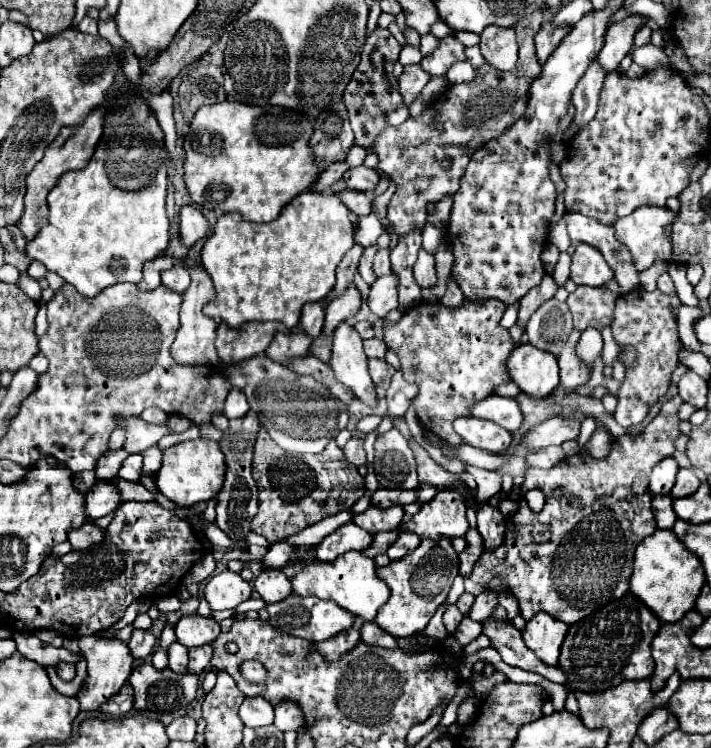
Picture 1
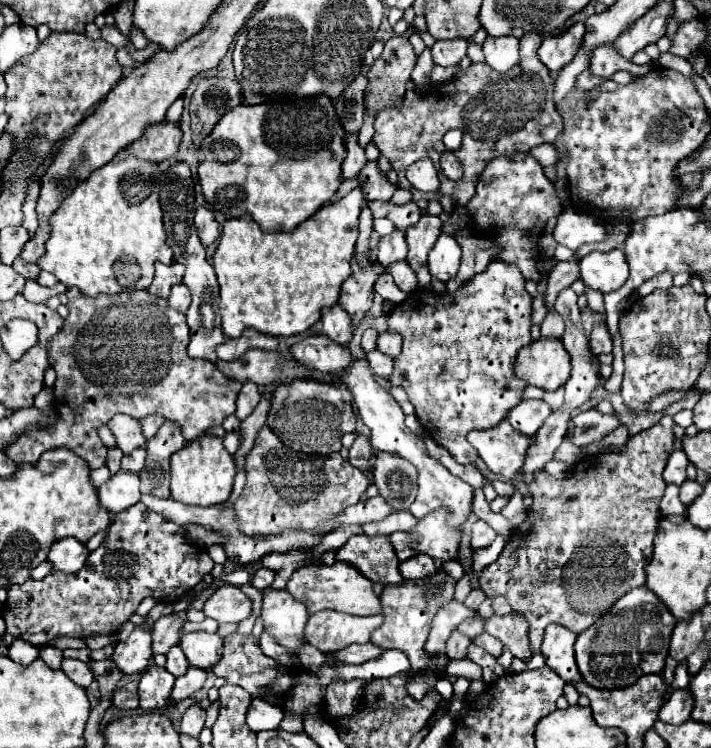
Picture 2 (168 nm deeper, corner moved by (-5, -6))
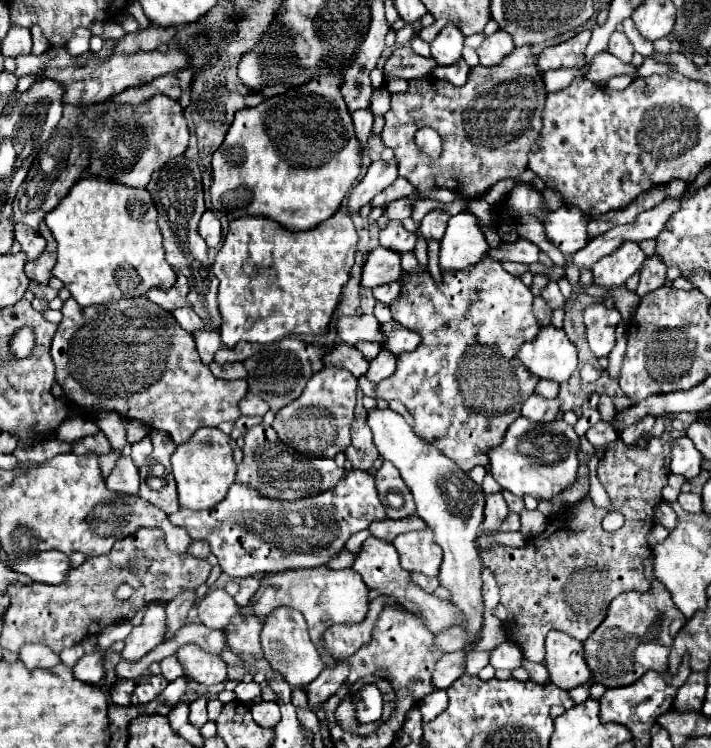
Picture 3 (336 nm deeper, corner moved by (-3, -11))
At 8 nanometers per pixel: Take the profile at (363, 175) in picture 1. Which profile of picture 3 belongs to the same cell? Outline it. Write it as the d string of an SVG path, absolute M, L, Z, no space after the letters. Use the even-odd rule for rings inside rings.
M397 178L389 188L385 188L381 194L377 194L371 204L373 206L383 206L383 204L389 204L393 200L399 200L399 198L405 198L405 196L413 196L417 190L413 184L409 184L405 178Z

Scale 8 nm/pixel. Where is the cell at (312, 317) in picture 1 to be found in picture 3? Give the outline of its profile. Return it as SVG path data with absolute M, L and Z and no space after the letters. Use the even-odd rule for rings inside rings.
M343 316L337 322L337 336L347 342L355 344L359 340L371 340L371 342L385 342L385 336L381 334L381 324L375 316Z

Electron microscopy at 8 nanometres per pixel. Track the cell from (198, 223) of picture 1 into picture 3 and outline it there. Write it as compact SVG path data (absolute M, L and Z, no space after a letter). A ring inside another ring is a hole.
M207 210L207 212L201 216L199 232L201 232L201 236L205 238L205 242L207 242L209 248L219 246L223 232L221 232L221 222L219 222L219 218L217 218L213 212Z

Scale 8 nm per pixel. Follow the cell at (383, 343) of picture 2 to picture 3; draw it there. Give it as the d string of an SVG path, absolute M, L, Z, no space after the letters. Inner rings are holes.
M389 320L387 324L383 324L381 326L381 332L387 338L383 346L389 348L393 354L401 354L401 352L415 350L421 344L421 336L417 332L403 328L395 320Z

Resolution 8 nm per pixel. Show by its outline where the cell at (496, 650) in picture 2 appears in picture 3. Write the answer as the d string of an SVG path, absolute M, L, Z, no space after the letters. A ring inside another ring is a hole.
M503 642L497 648L493 648L491 652L491 666L493 668L507 668L507 670L515 670L523 666L523 654L517 646Z

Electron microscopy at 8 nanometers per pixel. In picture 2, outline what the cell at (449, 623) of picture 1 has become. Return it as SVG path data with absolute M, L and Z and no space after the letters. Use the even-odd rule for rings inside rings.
M455 629L451 633L451 637L447 639L447 655L449 655L449 659L463 659L465 653L467 653L469 643L471 643L471 639Z

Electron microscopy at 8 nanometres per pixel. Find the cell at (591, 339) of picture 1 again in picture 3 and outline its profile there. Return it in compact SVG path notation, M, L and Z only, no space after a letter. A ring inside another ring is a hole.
M591 304L583 310L583 322L587 328L587 342L591 352L601 358L609 356L615 346L615 330L621 322L617 308L607 308L605 304Z

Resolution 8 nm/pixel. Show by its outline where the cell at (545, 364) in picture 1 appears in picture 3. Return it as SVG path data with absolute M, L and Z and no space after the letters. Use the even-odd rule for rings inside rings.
M545 326L539 330L535 340L521 346L519 360L539 378L567 382L577 370L577 348L563 328Z

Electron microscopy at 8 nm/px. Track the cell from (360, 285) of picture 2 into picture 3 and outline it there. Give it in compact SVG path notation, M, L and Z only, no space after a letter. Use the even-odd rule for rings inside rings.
M377 246L367 254L367 262L363 266L363 278L361 284L367 288L381 286L385 282L399 280L401 276L401 254Z

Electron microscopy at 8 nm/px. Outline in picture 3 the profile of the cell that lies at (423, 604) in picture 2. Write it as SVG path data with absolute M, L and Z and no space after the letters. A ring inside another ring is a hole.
M401 606L383 608L379 622L373 630L371 644L367 644L357 654L347 658L347 664L351 666L347 684L355 682L363 676L383 672L383 676L391 682L391 686L395 690L395 704L397 704L397 708L389 716L387 724L395 732L399 732L405 722L405 714L411 708L415 708L423 696L427 696L429 692L435 690L433 682L431 682L431 674L441 656L443 656L443 652L437 652L437 648L433 648L433 634L429 632L429 628L425 628L425 624L421 624L419 616L411 614L409 610L405 610Z

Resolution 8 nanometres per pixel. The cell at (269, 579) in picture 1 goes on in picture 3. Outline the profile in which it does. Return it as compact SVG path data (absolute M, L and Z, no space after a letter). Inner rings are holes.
M277 608L267 616L263 630L261 630L261 646L263 646L265 658L271 662L271 666L277 672L283 674L283 678L289 682L291 688L305 688L325 668L319 658L317 648L309 640L305 618L295 608Z

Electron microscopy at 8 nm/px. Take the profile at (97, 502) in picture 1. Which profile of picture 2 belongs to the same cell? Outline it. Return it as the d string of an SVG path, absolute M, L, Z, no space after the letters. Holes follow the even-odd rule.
M121 469L119 475L111 475L109 481L97 489L97 495L99 507L113 517L139 501L139 477Z

